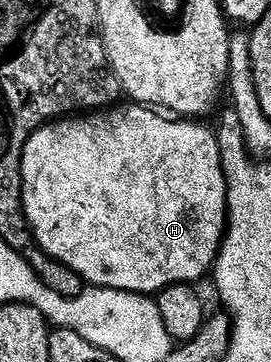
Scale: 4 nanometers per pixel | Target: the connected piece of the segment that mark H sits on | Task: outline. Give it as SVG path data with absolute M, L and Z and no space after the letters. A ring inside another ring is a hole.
M115 105L78 117L64 117L39 127L23 150L23 213L38 250L83 278L84 284L105 289L128 291L138 295L158 296L166 287L178 283L198 284L203 274L215 266L227 225L227 182L223 176L223 156L214 130L187 117L168 117L147 105Z

